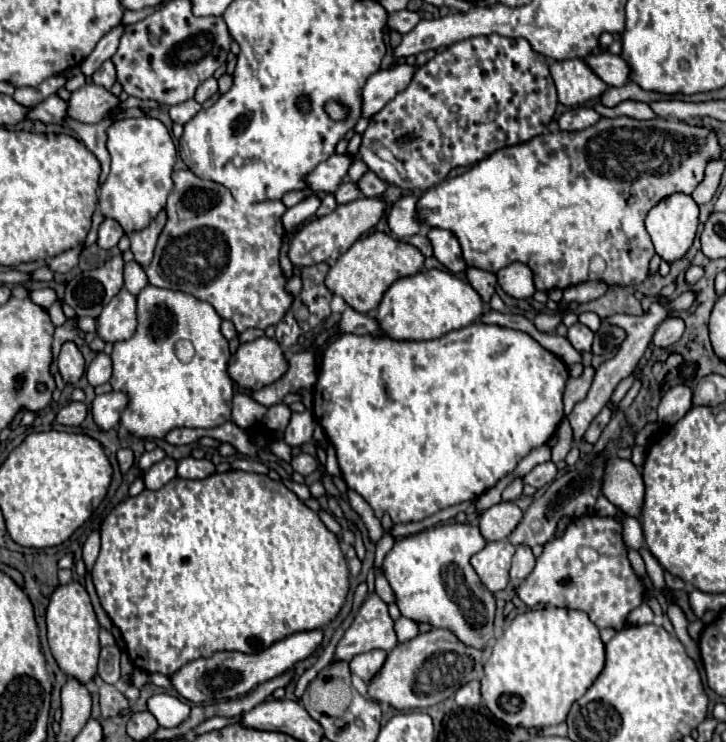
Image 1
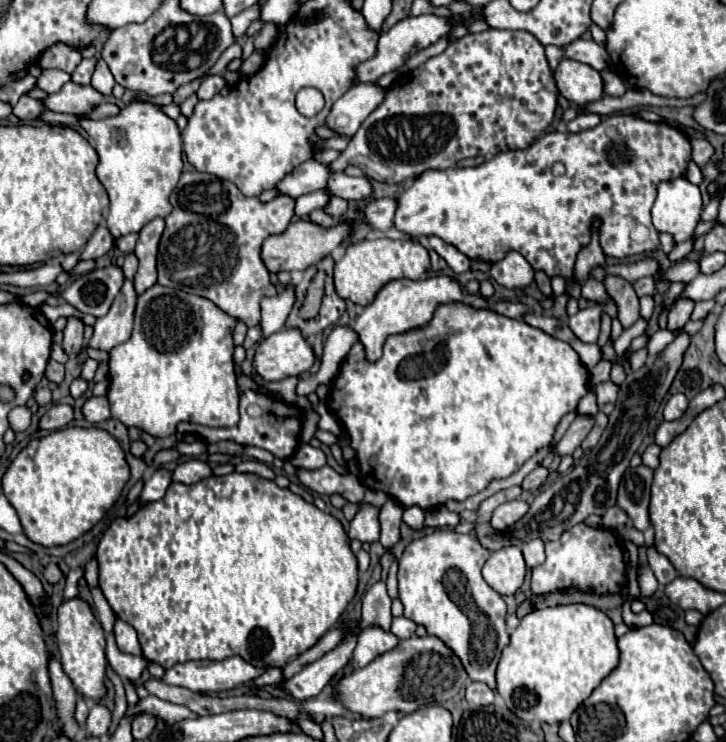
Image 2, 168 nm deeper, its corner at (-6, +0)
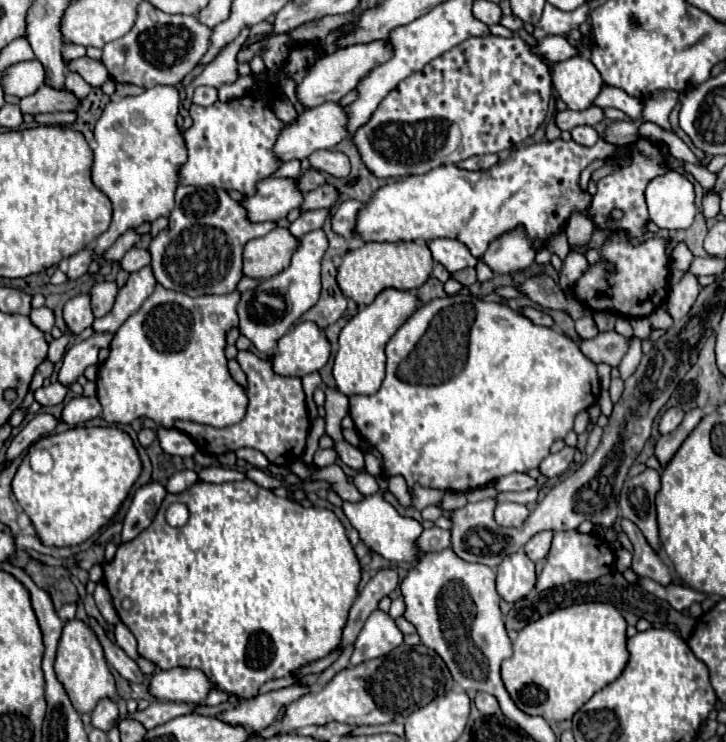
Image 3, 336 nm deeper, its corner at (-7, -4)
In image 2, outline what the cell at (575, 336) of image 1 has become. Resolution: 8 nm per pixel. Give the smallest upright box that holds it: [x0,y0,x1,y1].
[569,304,617,342]

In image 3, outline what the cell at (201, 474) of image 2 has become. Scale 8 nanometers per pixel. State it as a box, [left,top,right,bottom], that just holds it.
[166,470,198,494]

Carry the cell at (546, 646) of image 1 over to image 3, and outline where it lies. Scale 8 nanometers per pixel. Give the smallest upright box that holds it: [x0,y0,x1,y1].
[502,602,628,722]

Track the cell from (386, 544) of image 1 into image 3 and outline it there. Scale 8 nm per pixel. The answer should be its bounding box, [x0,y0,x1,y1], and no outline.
[388,476,412,506]

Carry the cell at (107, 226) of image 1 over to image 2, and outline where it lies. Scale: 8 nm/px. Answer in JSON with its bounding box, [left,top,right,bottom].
[81,222,115,260]

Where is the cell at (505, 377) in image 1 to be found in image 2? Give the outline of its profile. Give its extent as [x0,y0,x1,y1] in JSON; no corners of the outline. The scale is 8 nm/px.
[327,304,589,510]

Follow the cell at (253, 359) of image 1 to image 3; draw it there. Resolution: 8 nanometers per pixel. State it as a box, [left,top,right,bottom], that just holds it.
[272,322,330,376]

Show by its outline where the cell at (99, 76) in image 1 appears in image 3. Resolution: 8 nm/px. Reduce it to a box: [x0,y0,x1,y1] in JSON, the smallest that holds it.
[66,56,108,88]

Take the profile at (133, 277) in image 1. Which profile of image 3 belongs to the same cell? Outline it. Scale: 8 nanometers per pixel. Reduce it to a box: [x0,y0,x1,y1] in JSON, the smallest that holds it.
[120,248,150,272]

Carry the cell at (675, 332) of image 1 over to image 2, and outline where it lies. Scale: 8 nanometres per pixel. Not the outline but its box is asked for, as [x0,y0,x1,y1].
[667,298,693,332]

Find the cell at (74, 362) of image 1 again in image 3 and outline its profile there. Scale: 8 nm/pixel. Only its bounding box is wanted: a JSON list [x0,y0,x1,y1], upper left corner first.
[64,294,94,334]

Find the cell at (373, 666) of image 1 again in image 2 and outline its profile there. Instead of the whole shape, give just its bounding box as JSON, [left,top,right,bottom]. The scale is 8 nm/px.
[353,628,399,668]

